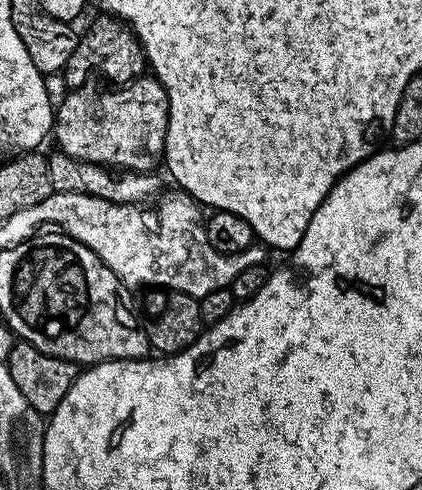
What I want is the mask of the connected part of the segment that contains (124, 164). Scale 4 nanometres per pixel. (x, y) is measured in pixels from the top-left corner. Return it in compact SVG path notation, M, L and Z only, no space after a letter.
M144 74L116 88L94 88L93 84L70 89L60 104L58 101L53 125L58 151L112 170L154 173L163 160L169 126L169 98L161 82Z

